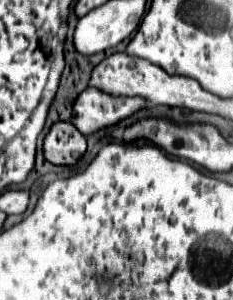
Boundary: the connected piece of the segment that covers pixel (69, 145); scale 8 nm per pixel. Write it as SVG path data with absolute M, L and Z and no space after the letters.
M67 121L53 123L43 141L43 155L55 165L75 165L85 149L85 137Z

